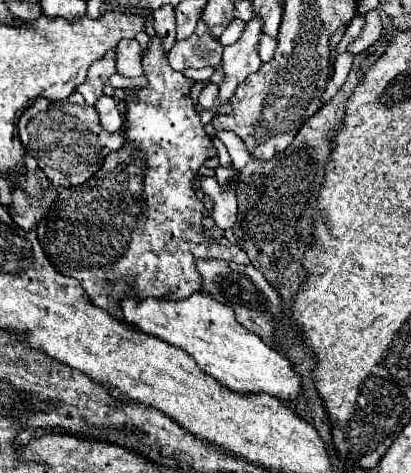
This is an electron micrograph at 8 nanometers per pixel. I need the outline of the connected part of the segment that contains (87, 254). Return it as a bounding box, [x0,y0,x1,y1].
[37,35,251,319]

